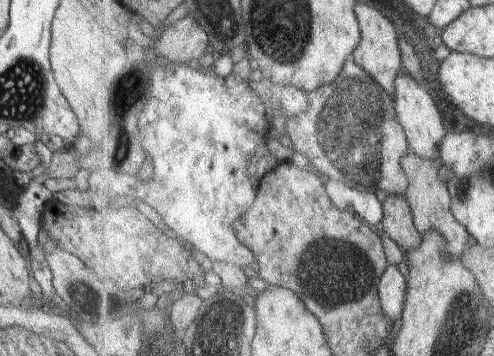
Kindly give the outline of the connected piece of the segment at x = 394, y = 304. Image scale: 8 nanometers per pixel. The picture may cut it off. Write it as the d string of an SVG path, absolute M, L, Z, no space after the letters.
M391 265L380 284L386 313L395 320L402 319L408 307L410 281L398 265Z

